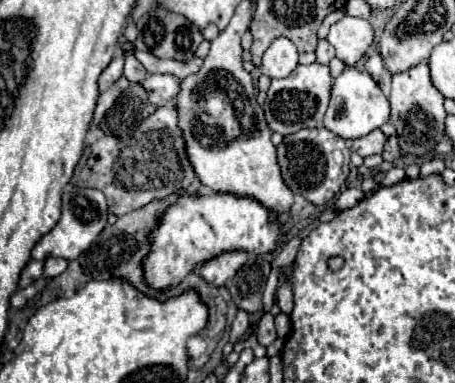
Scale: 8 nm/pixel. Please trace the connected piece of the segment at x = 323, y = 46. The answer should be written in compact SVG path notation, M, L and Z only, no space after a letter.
M323 38L323 40L319 40L315 54L317 54L317 60L319 60L321 64L329 64L329 60L335 56L335 50L333 50L333 46Z

